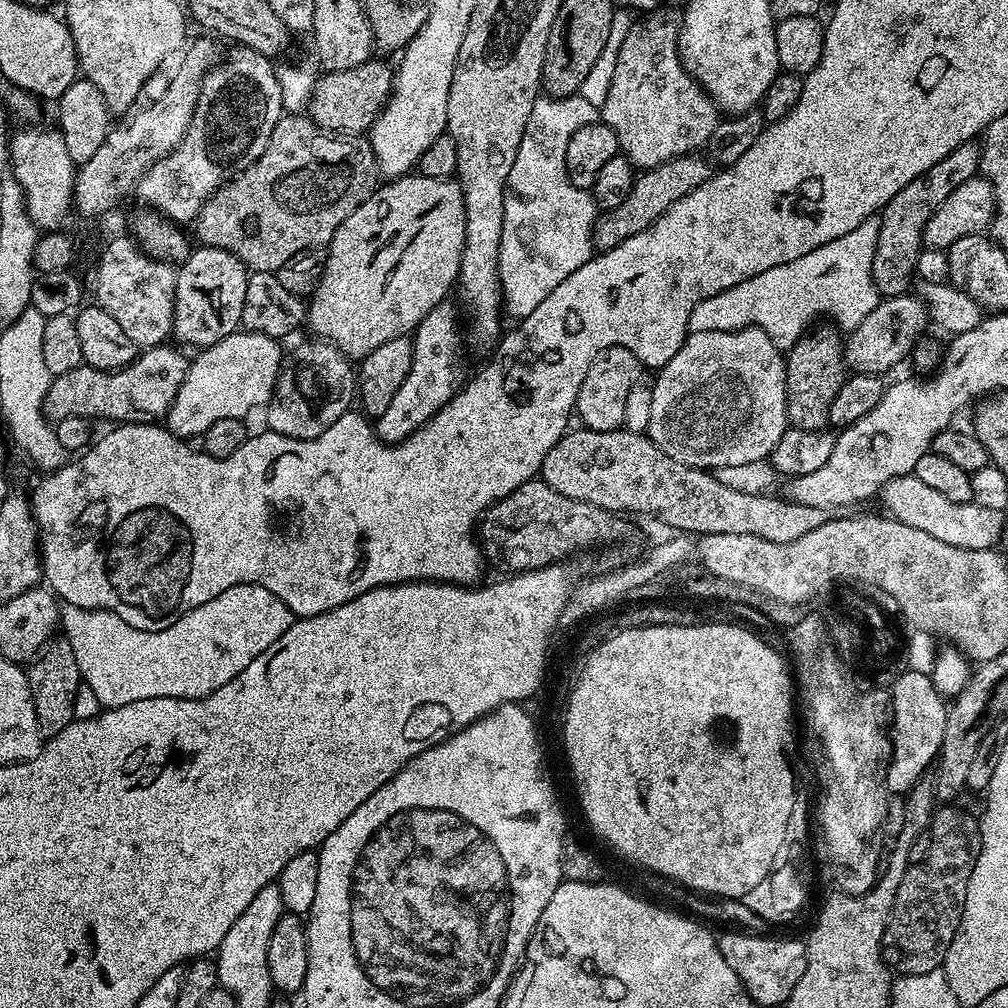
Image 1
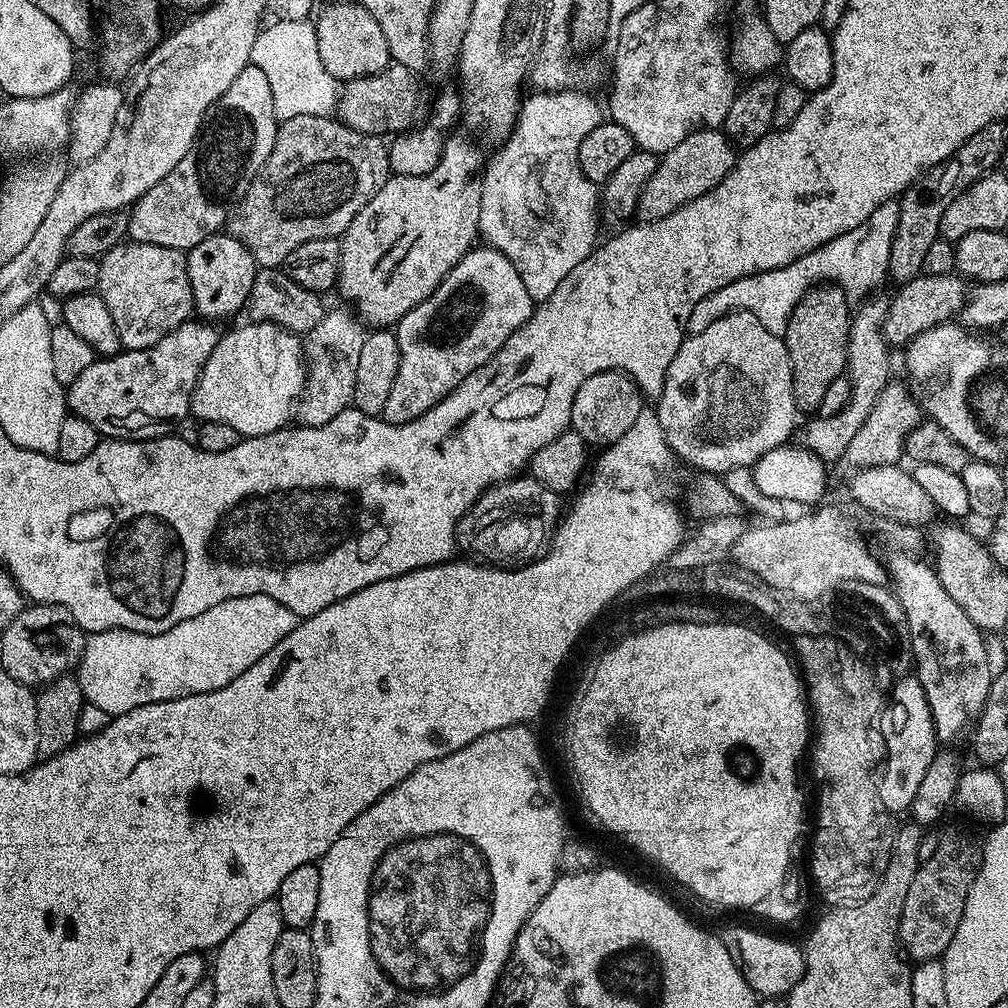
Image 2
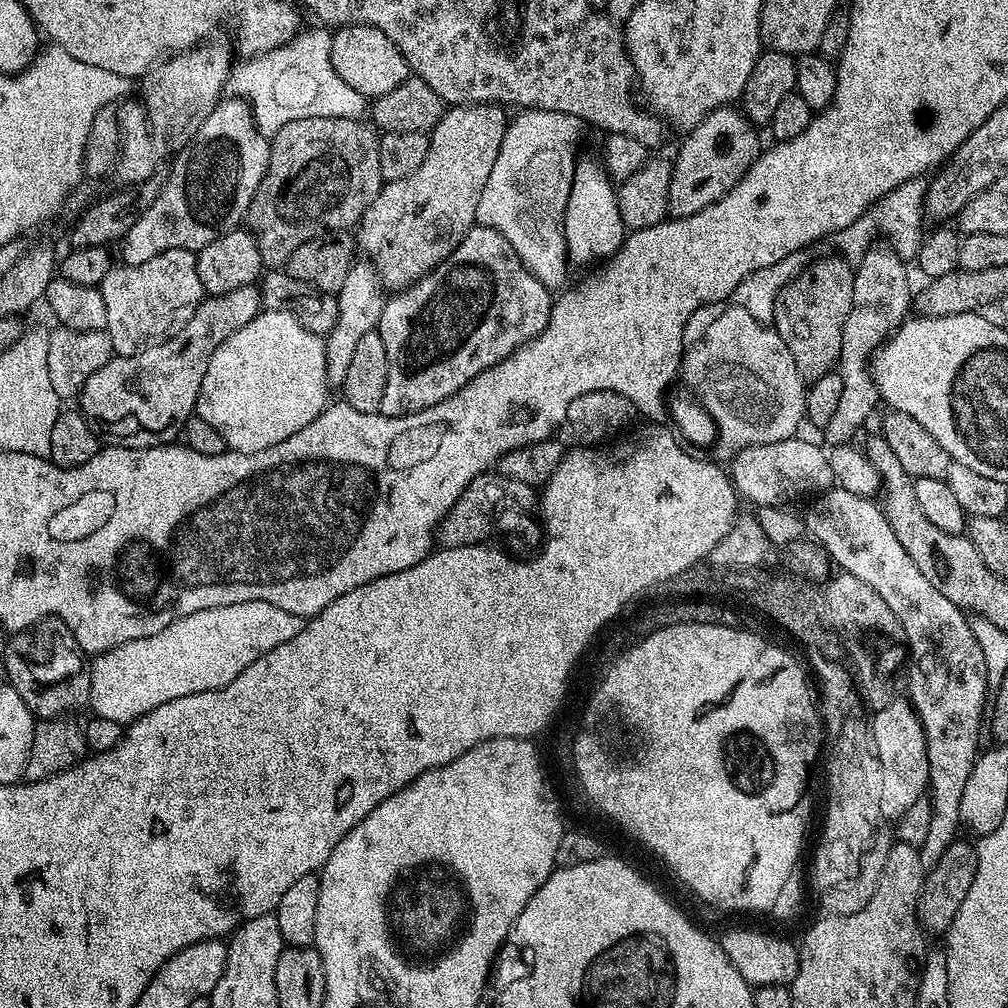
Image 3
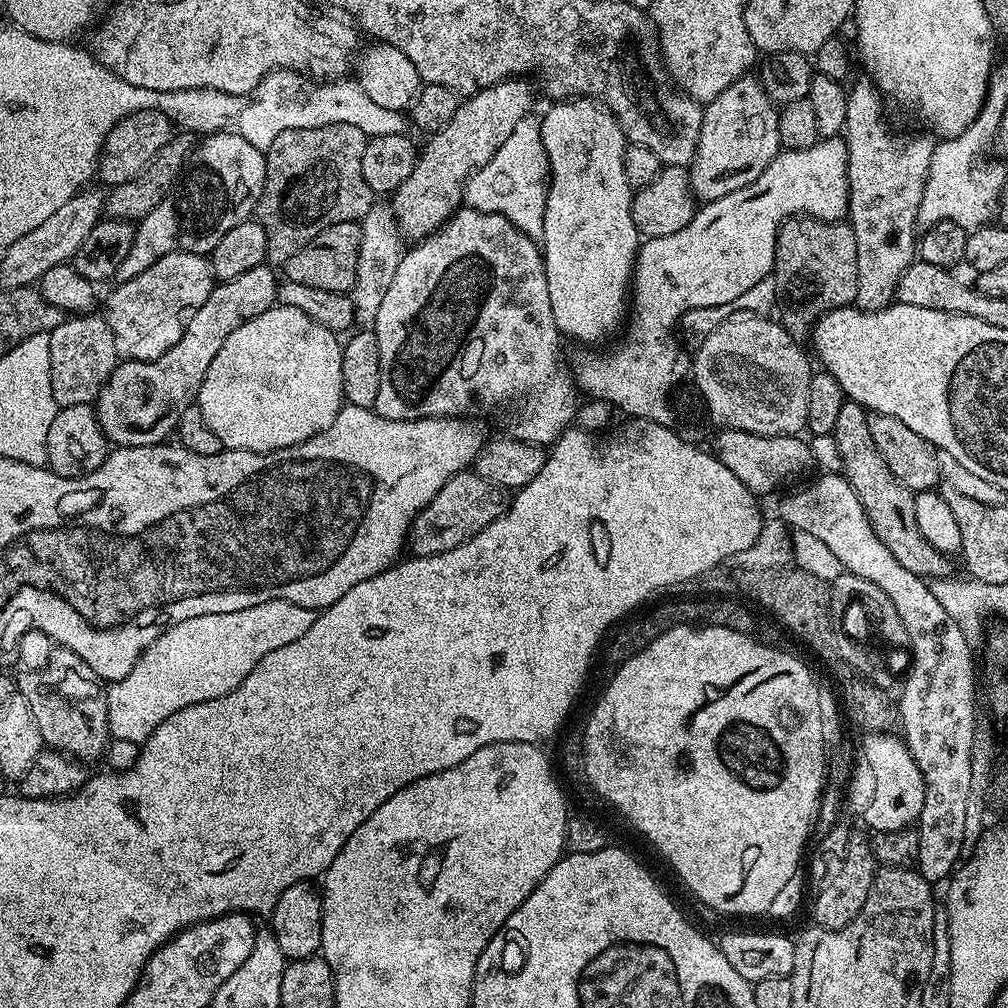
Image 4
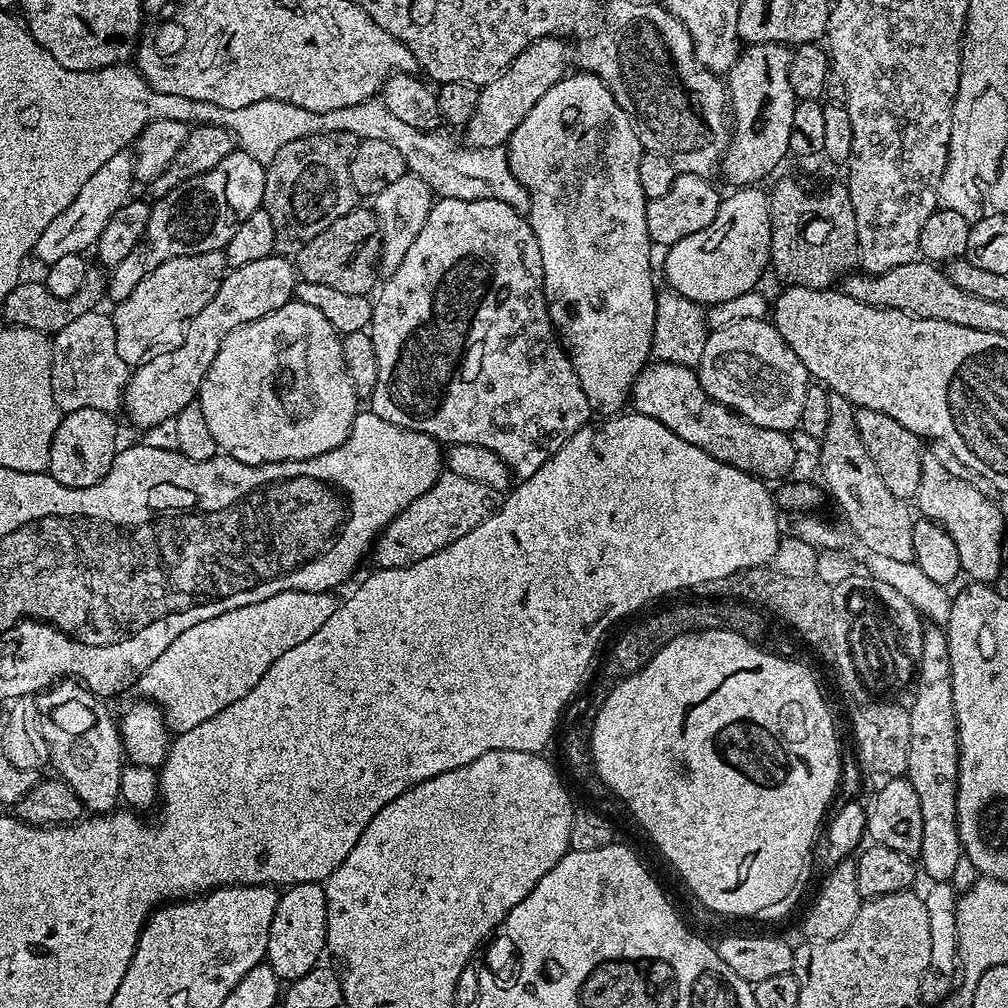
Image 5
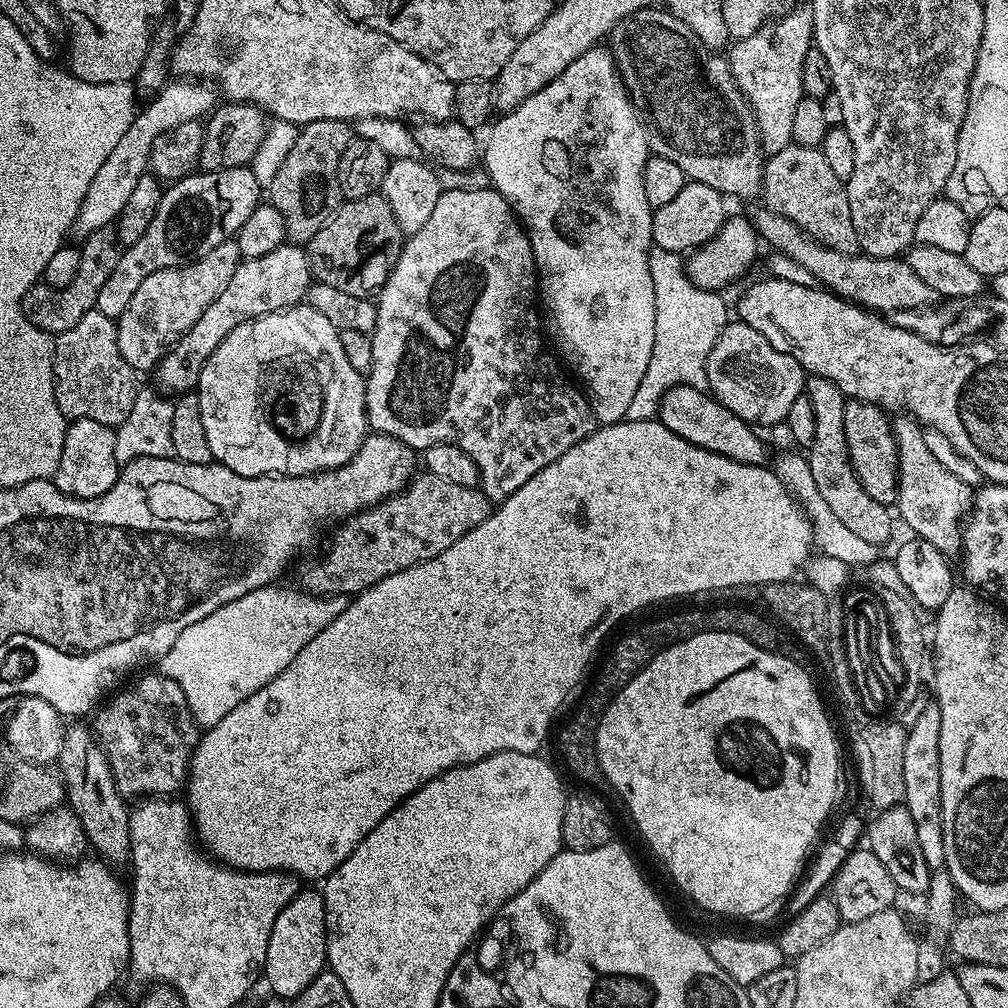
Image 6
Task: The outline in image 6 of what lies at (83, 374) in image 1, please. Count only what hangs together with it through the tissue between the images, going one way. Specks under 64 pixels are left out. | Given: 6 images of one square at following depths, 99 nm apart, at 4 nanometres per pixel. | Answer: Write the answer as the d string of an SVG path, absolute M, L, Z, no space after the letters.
M285 242L278 246L278 250L262 254L262 258L241 259L226 290L222 290L222 294L218 294L218 298L210 302L210 306L206 306L202 318L198 318L198 322L190 326L187 334L177 340L156 365L155 387L168 394L193 391L199 385L200 375L210 354L218 350L222 338L226 338L226 334L230 334L234 326L254 320L257 316L264 316L268 312L282 312L285 308L297 307L307 297L308 285L313 280L308 253L299 244Z

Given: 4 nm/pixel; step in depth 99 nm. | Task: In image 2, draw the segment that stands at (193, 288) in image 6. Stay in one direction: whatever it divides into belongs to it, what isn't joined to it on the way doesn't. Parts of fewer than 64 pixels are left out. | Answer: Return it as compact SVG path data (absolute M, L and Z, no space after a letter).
M122 242L118 247L111 248L105 256L99 257L99 262L98 295L106 302L106 310L110 310L110 318L114 318L114 330L118 330L121 349L142 350L154 346L154 342L170 334L170 330L174 330L193 315L188 257L181 249Z

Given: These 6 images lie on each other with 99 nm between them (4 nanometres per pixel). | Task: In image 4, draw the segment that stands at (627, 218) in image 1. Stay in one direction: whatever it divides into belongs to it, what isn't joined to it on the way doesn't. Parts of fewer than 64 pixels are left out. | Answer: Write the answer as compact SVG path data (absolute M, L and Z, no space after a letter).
M755 75L741 76L726 86L718 98L707 101L703 109L698 146L687 170L693 196L707 202L750 186L782 149L778 138L780 113Z

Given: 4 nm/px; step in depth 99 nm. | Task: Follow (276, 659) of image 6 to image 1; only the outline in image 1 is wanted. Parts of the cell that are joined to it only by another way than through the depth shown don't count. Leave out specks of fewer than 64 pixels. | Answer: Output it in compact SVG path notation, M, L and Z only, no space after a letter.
M239 584L222 590L218 598L210 598L208 612L208 656L200 660L208 668L208 680L196 680L196 668L188 652L175 652L162 632L143 632L122 622L118 614L105 608L79 608L64 604L60 609L63 635L78 658L83 683L98 694L98 702L105 709L120 708L123 704L146 698L178 698L201 700L214 690L226 686L258 654L262 654L294 623L292 611L270 590L257 584Z

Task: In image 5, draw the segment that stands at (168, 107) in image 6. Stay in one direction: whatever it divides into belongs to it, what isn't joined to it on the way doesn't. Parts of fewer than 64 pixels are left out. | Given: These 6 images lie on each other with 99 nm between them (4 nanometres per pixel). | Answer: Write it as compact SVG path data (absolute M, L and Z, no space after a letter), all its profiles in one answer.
M125 150L114 154L114 158L108 159L106 166L101 166L86 178L82 190L78 190L78 198L42 230L42 238L38 238L34 249L34 256L41 260L44 266L58 262L58 258L66 254L87 253L97 242L98 234L102 234L106 222L110 222L111 216L124 204L128 203L133 195L134 185L134 156L131 151Z

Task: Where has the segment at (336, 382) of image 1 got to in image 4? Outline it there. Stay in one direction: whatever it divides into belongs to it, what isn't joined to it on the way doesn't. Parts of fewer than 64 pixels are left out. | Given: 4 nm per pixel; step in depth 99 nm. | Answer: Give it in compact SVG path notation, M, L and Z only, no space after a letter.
M373 203L372 209L359 221L359 226L362 230L362 250L358 250L358 270L350 295L356 311L356 324L368 326L376 319L378 309L382 306L382 297L394 279L400 257L406 251L406 244L401 237L395 215L387 203Z

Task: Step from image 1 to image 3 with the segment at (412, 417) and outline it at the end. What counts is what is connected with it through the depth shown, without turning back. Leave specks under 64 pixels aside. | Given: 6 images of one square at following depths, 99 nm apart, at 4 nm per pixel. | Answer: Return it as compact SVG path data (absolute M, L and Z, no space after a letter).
M483 226L472 227L462 238L460 245L437 268L431 268L421 280L415 280L409 288L401 288L385 299L378 331L382 343L386 345L388 369L386 370L386 391L382 393L380 415L405 416L406 414L414 414L418 410L426 410L430 406L450 398L450 394L462 390L462 386L466 386L466 382L470 382L482 370L502 362L515 348L527 344L535 336L542 334L542 330L552 313L553 299L554 296L550 289L542 282L538 282L538 278L534 278L534 274L530 274L530 270L524 268L522 258L518 258L518 254L514 254L514 246L510 246L510 242L506 242L506 238L502 238L502 234L498 234L498 230Z

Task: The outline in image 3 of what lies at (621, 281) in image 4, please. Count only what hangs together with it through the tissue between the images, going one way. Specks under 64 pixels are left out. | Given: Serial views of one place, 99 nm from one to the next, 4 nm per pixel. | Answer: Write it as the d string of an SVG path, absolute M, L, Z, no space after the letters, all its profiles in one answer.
M581 159L576 166L570 198L564 211L564 237L569 261L573 265L603 262L620 249L625 235L622 214L618 214L616 188L608 179L603 163Z

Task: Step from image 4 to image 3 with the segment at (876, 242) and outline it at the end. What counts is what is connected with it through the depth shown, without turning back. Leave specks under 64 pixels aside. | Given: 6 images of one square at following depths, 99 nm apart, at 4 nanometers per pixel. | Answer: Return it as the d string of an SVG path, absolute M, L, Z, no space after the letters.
M891 246L879 247L869 248L859 257L860 264L855 265L854 302L842 330L838 361L838 371L844 379L842 402L838 402L838 410L834 410L830 422L826 422L822 430L823 443L828 446L855 441L856 431L871 418L876 404L881 403L870 367L872 358L880 351L884 341L909 319L914 302L914 287L908 281L907 266L900 261L903 260L901 253Z

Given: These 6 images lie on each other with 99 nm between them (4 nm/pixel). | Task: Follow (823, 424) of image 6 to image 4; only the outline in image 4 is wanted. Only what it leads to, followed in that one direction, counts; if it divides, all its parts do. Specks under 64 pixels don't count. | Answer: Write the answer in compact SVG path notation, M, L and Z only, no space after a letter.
M845 399L842 411L838 414L838 422L834 425L832 436L837 442L841 455L842 475L858 496L865 508L874 533L881 539L894 558L898 560L911 574L916 574L929 581L948 578L953 575L952 563L949 557L943 556L918 531L918 522L914 522L914 494L886 466L886 458L878 454L878 446L874 446L874 438L870 438L868 417L870 413L858 402Z

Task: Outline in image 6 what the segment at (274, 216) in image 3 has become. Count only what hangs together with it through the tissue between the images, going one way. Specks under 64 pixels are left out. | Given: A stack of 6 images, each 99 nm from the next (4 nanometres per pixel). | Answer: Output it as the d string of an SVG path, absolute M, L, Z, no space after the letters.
M319 120L297 131L294 150L286 154L286 162L282 162L274 182L266 188L267 195L272 195L270 203L282 214L282 222L286 222L286 237L291 243L307 245L340 207L338 162L342 162L342 154L353 138L354 128L347 120Z

